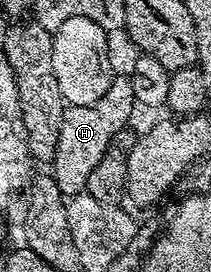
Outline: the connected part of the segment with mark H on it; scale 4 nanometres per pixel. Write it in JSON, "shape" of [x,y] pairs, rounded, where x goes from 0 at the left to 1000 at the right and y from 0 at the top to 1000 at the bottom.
{"shape":[[[545,276],[531,279],[517,335],[460,364],[460,379],[303,397],[251,596],[251,647],[303,728],[346,728],[408,699],[422,643],[441,643],[450,618],[483,599],[493,570],[545,522],[545,500],[607,471],[640,393],[649,368],[621,283]]]}

